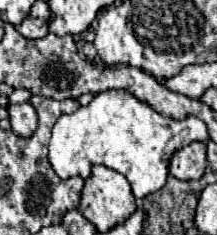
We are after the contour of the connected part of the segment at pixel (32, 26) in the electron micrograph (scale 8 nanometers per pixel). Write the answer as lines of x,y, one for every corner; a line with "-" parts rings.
28,16
18,32
24,36
24,38
44,38
48,34
48,20
42,20
42,18
32,18

